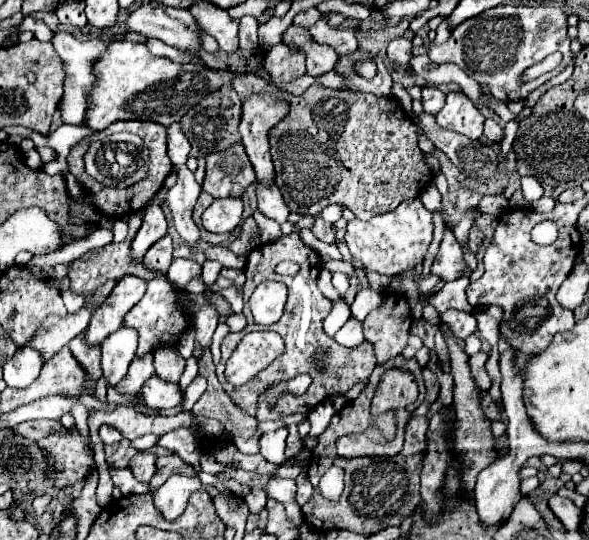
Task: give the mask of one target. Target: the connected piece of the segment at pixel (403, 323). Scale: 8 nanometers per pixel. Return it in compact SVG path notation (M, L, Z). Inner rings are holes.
M385 290L381 308L373 312L373 318L365 320L365 340L375 348L377 364L385 364L401 354L401 350L407 346L411 322L413 318L407 298Z

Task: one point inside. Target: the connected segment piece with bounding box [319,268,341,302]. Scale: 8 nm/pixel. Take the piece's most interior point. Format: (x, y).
(325, 286)

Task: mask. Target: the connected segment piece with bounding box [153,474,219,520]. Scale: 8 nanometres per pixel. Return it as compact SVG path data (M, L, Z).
M173 474L173 476L159 488L159 492L153 494L155 506L161 510L161 514L163 514L167 520L175 520L175 518L185 510L185 504L187 504L187 500L189 500L189 492L191 492L191 490L205 490L205 492L209 492L213 498L219 494L215 488L209 488L209 486L203 488L199 478L189 478L189 476Z

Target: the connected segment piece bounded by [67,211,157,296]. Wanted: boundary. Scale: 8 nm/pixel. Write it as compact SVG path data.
M141 211L137 212L137 214L132 214L129 217L128 223L132 223L132 228L129 229L129 234L123 242L119 242L119 244L117 244L117 242L111 242L111 244L107 244L107 246L91 250L91 252L87 252L85 256L73 260L73 264L71 264L71 268L69 268L69 272L67 272L67 276L69 276L71 288L73 288L75 292L81 292L83 296L89 296L89 294L91 294L95 288L99 288L105 280L109 280L109 278L119 278L119 276L125 274L125 272L135 274L135 276L139 276L139 278L143 278L143 280L157 278L153 272L145 270L145 266L143 266L141 262L139 262L139 264L131 264L131 260L129 260L129 246L131 246L132 242L131 238L134 238L140 229L143 215L144 212Z

